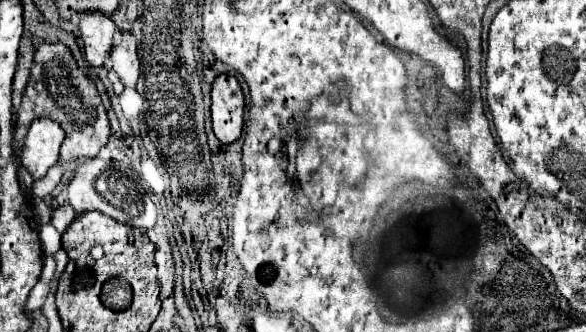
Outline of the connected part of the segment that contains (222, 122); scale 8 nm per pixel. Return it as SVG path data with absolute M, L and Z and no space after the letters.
M219 75L211 87L213 131L221 143L229 145L241 137L245 97L239 81L231 75Z

